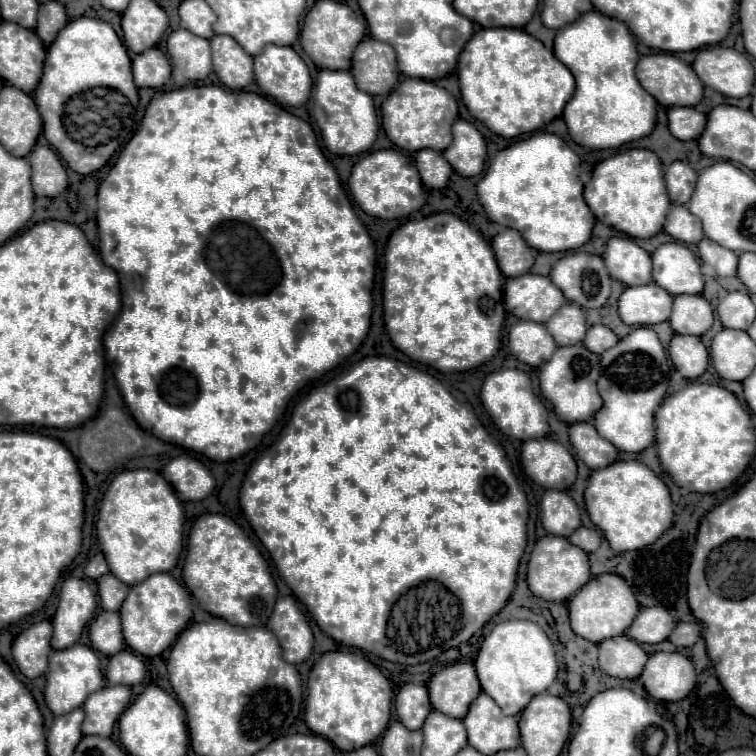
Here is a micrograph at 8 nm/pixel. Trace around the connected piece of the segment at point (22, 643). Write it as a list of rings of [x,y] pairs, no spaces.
[[[40,621],[22,631],[14,645],[12,645],[12,657],[18,665],[18,669],[28,677],[40,677],[46,673],[48,667],[48,655],[50,655],[50,637],[52,637],[52,625],[50,621]]]

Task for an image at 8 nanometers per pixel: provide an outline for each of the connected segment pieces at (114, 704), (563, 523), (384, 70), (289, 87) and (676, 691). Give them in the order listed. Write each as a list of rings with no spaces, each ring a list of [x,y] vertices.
[[[104,687],[90,695],[84,703],[86,719],[82,723],[84,735],[102,735],[110,737],[114,731],[114,723],[118,721],[120,713],[130,703],[130,687]]]
[[[548,489],[540,501],[542,525],[548,533],[568,537],[580,527],[580,511],[566,491]]]
[[[366,37],[354,51],[352,75],[368,95],[386,95],[400,79],[394,49],[388,43]]]
[[[266,45],[264,51],[254,57],[254,73],[256,73],[256,83],[262,89],[262,93],[272,97],[282,107],[300,107],[310,97],[310,89],[312,89],[310,71],[292,47]]]
[[[654,653],[648,659],[640,681],[654,699],[680,701],[692,691],[696,673],[692,661],[682,653]]]

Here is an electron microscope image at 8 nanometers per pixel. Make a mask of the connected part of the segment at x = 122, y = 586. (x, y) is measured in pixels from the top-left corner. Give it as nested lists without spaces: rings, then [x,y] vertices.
[[[112,573],[102,575],[102,579],[98,579],[98,595],[100,595],[102,609],[118,611],[122,607],[122,601],[128,595],[128,589],[130,587],[120,579],[116,579]]]

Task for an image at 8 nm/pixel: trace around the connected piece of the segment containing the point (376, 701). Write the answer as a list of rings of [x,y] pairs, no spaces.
[[[350,651],[324,653],[308,675],[306,725],[312,733],[326,737],[342,751],[370,745],[388,725],[392,707],[390,681],[362,655]]]

